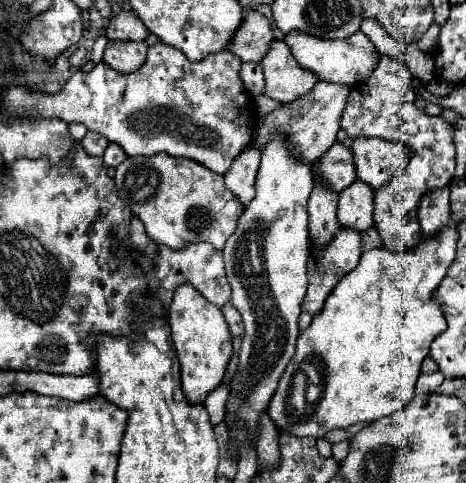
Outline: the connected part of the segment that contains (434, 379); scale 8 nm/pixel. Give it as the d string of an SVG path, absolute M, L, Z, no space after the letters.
M434 372L434 374L422 374L420 378L418 378L418 384L416 384L416 392L418 394L422 394L422 392L434 392L440 384L442 384L442 380L444 380L444 376L440 374L440 372Z

